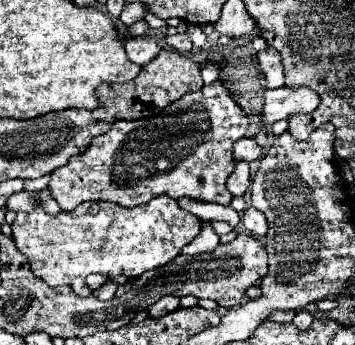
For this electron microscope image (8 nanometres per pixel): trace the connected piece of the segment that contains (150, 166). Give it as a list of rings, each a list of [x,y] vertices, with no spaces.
[[[217,80],[211,86],[185,94],[155,116],[133,122],[119,120],[109,132],[93,138],[85,152],[73,156],[65,166],[51,172],[49,190],[53,192],[53,198],[59,202],[61,210],[73,210],[87,200],[109,200],[119,206],[139,206],[159,194],[167,194],[171,198],[189,196],[227,206],[233,198],[225,188],[225,182],[235,168],[233,144],[247,134],[247,126],[247,114],[233,102],[229,92]]]

